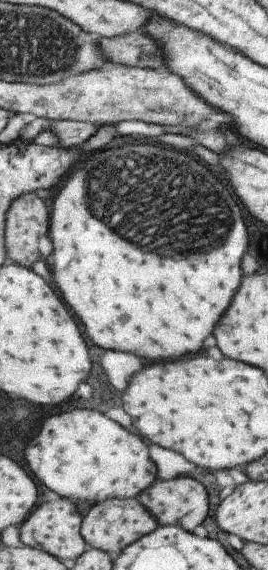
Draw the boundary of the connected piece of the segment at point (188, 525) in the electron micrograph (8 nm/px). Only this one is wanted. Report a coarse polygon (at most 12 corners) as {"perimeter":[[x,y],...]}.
{"perimeter":[[187,476],[152,482],[135,499],[161,526],[192,532],[208,511]]}

